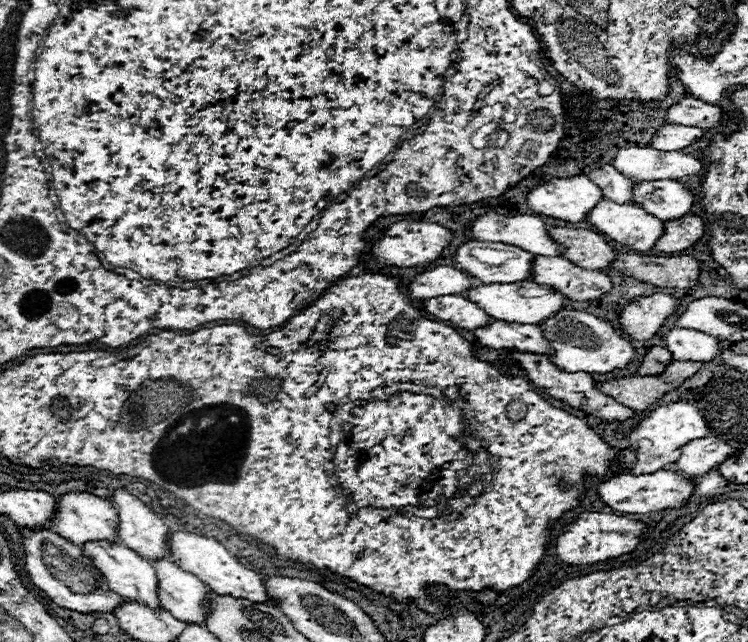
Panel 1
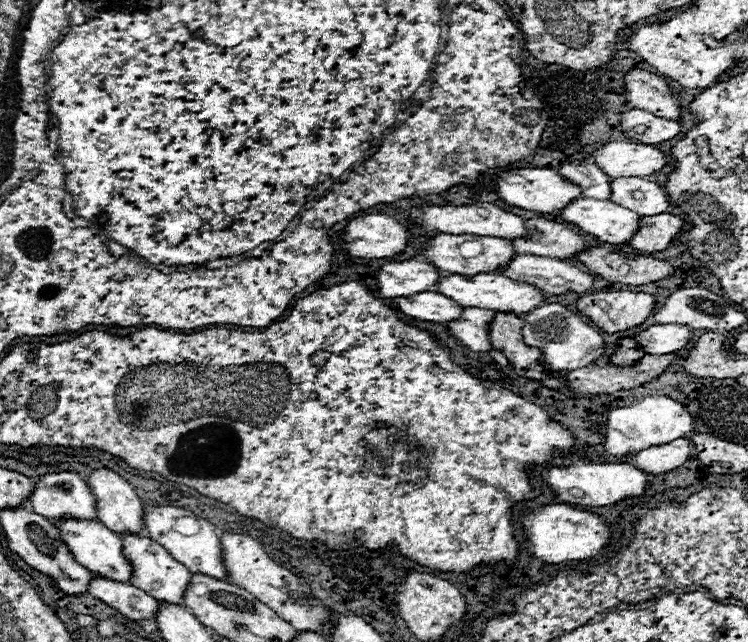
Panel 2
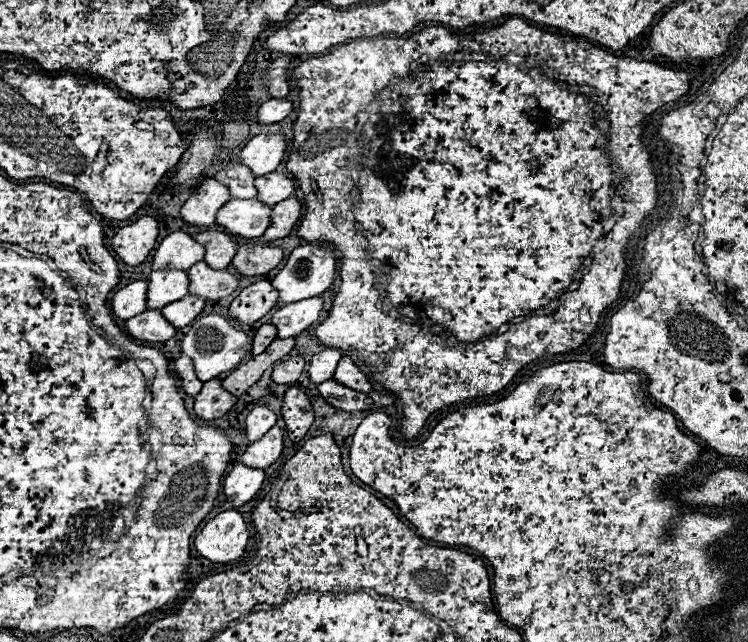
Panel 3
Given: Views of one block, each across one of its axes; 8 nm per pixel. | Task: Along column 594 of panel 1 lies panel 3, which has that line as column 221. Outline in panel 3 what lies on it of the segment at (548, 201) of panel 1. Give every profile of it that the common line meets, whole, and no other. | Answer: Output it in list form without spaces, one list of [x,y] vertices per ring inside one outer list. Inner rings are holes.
[[[206,178],[202,186],[182,204],[180,216],[192,226],[210,226],[216,222],[216,212],[224,200],[230,200],[228,188],[224,184],[220,186],[220,182],[212,178]]]

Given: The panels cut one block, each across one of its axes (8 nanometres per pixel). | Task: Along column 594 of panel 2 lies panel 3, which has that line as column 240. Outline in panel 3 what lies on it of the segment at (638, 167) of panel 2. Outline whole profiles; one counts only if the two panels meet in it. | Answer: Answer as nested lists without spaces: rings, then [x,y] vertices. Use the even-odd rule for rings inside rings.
[[[258,134],[240,152],[240,164],[248,166],[254,176],[274,172],[284,158],[286,142],[280,134]]]

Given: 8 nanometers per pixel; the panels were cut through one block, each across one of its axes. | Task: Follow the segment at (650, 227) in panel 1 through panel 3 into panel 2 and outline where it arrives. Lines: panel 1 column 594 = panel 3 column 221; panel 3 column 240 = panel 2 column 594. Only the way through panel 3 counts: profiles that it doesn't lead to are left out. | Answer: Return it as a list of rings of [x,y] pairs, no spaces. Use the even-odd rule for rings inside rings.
[[[576,198],[560,212],[560,218],[602,242],[624,244],[634,234],[634,228],[638,228],[640,216],[610,200]]]

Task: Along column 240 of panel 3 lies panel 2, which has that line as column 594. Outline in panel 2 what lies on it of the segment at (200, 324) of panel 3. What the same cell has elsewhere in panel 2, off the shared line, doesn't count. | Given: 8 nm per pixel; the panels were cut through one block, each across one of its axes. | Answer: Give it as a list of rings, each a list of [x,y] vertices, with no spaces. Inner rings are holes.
[[[558,302],[544,304],[544,306],[530,310],[524,316],[522,338],[524,338],[526,346],[538,348],[542,352],[544,366],[550,370],[556,370],[556,372],[584,368],[604,356],[602,334],[596,328],[592,328],[590,324],[586,324],[576,310],[572,310],[570,306],[562,306]]]

